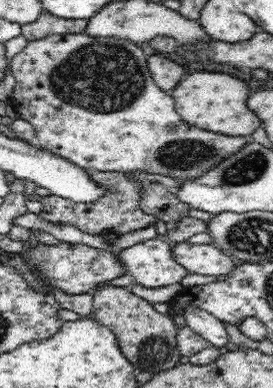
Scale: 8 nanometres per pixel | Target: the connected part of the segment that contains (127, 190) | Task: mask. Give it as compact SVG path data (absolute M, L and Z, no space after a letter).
M88 170L88 174L97 187L102 187L102 190L104 190L102 197L98 197L90 203L84 202L79 205L75 201L57 196L38 197L42 203L42 209L37 216L54 225L75 225L84 233L102 236L106 233L113 233L122 237L122 235L128 235L128 233L134 233L138 229L146 229L146 227L155 226L158 223L158 218L154 215L146 215L139 208L138 199L140 199L140 186L142 184L126 180L128 173L104 173Z

